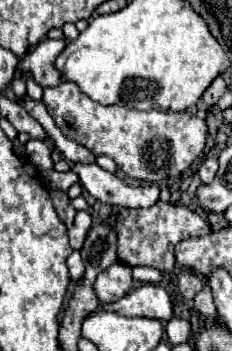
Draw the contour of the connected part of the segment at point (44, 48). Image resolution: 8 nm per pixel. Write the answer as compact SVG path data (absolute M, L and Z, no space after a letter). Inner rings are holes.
M44 39L32 51L28 51L18 65L22 73L22 81L28 81L28 73L30 73L40 87L56 87L60 83L60 75L54 69L54 59L64 49L64 45L66 45L64 41Z

